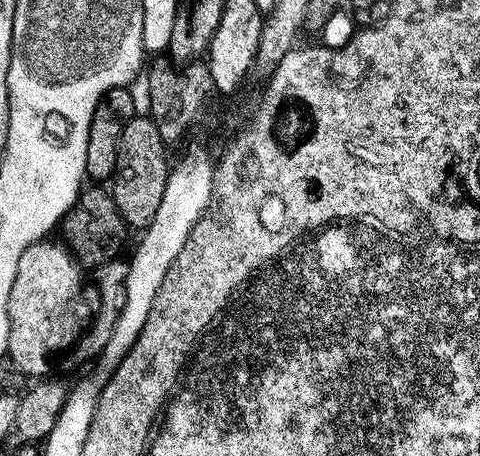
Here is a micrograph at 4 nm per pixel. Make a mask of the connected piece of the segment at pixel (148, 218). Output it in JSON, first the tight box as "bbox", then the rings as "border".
{"bbox":[110,118,170,230],"border":[[[135,118],[126,124],[118,146],[116,174],[110,181],[110,191],[129,229],[146,230],[154,218],[158,218],[158,206],[162,206],[162,198],[166,198],[170,175],[168,154],[170,148],[164,144],[158,126],[151,118]]]}

